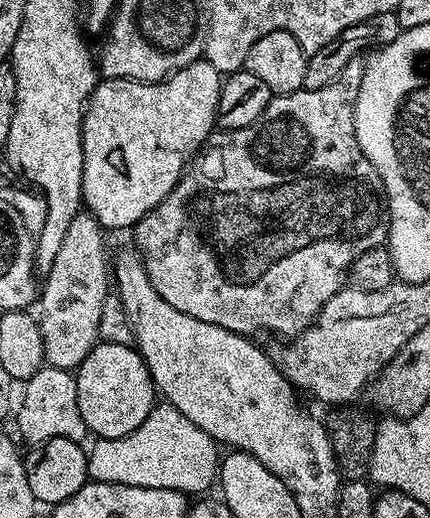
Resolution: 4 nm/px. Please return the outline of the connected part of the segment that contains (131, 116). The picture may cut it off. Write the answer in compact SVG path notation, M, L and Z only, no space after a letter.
M200 58L154 84L110 78L96 83L83 114L83 203L86 211L94 214L100 228L130 229L177 186L192 159L216 131L223 81L224 77L213 65Z

